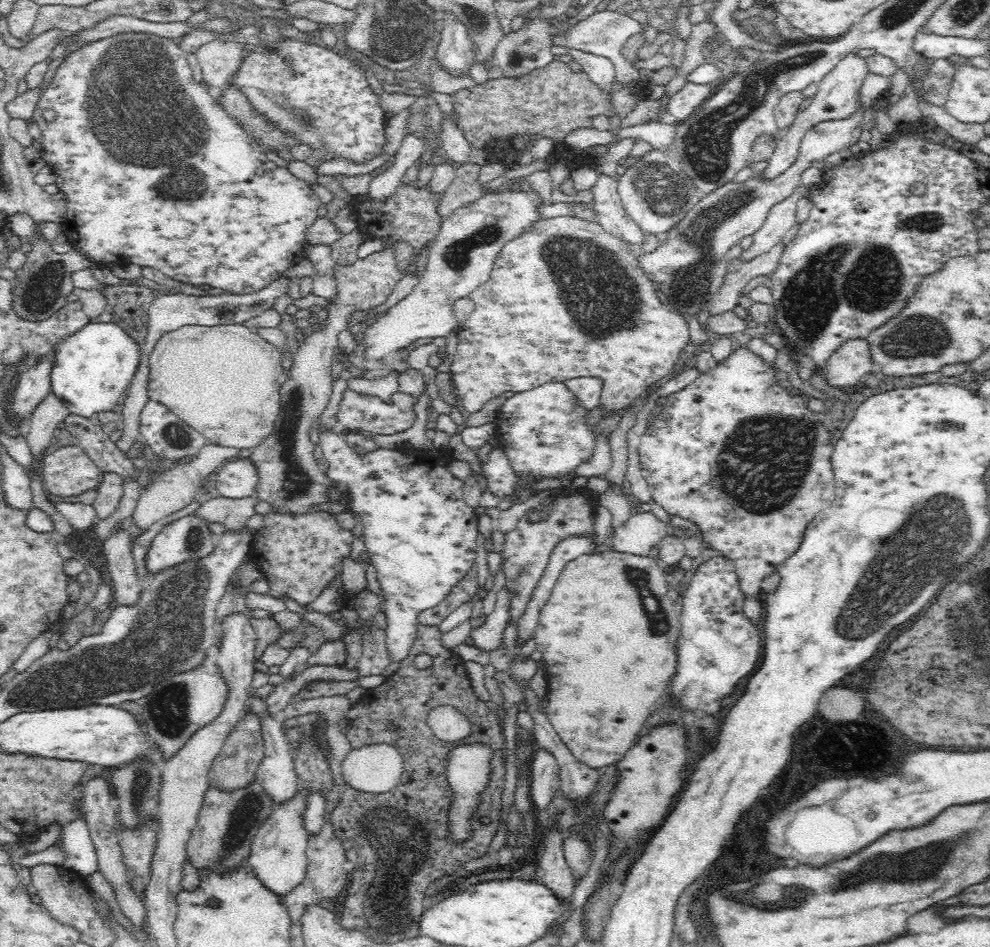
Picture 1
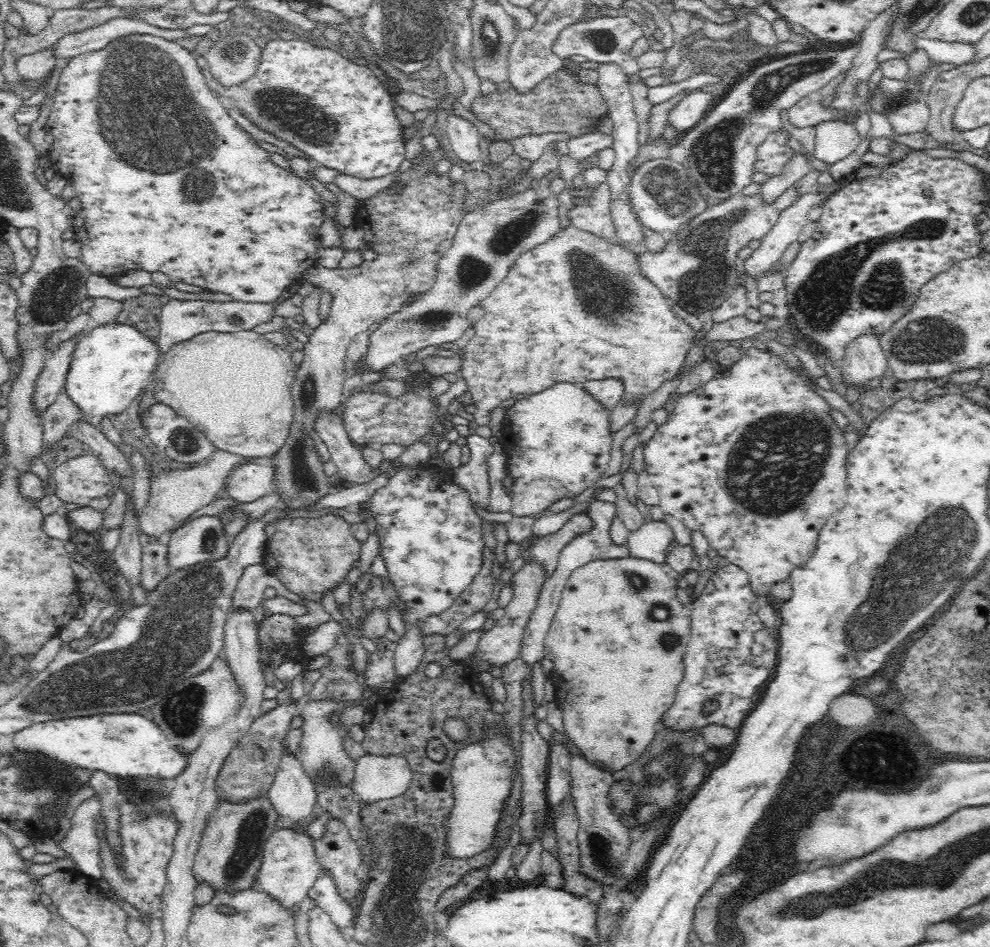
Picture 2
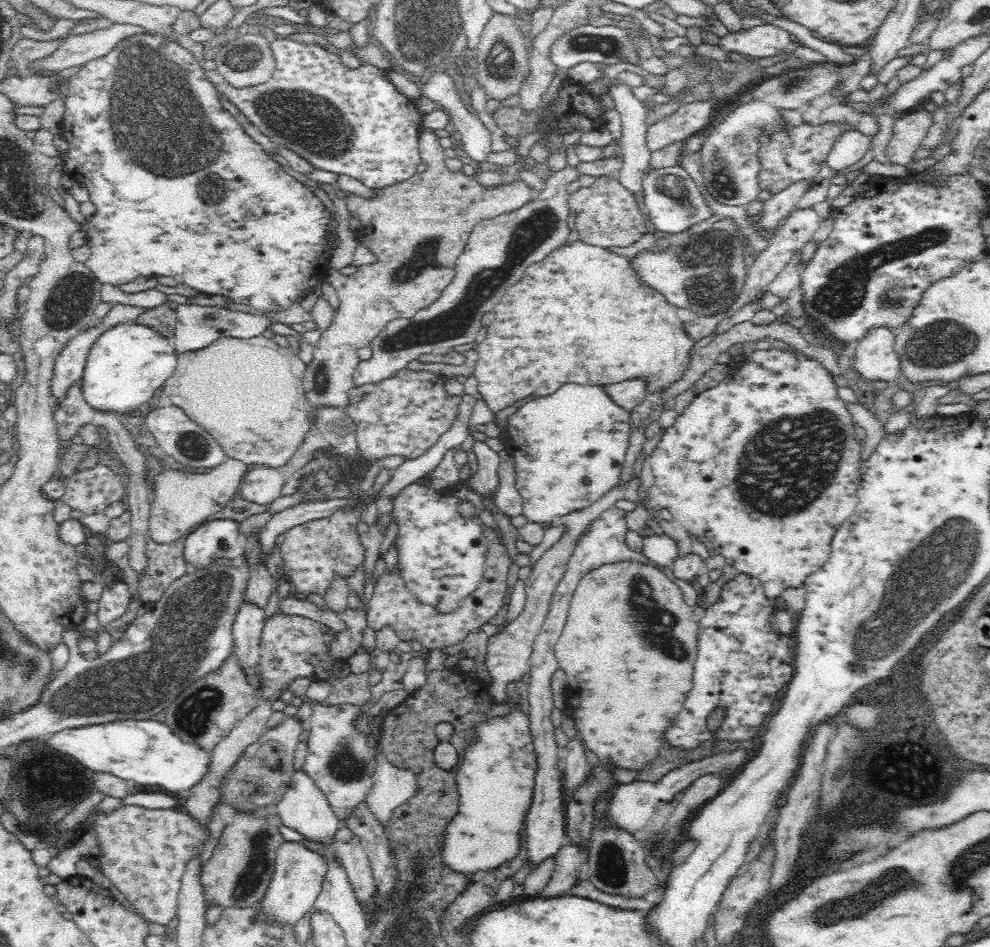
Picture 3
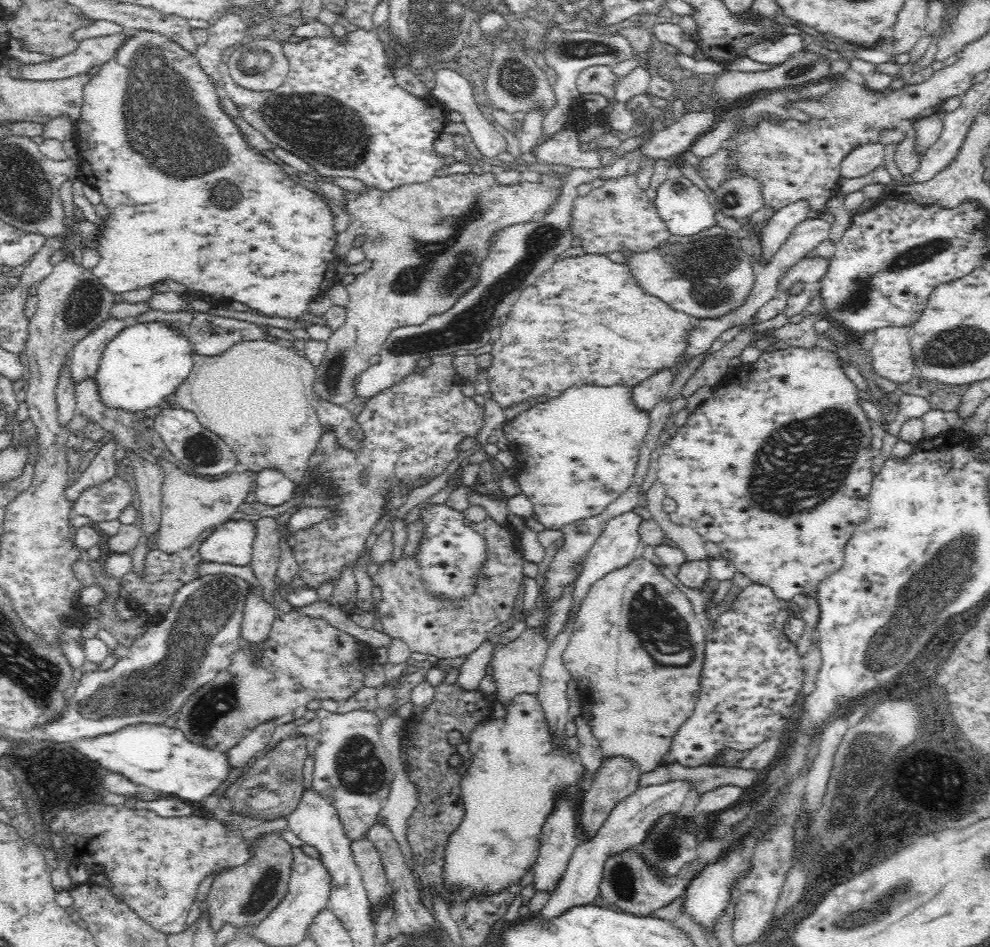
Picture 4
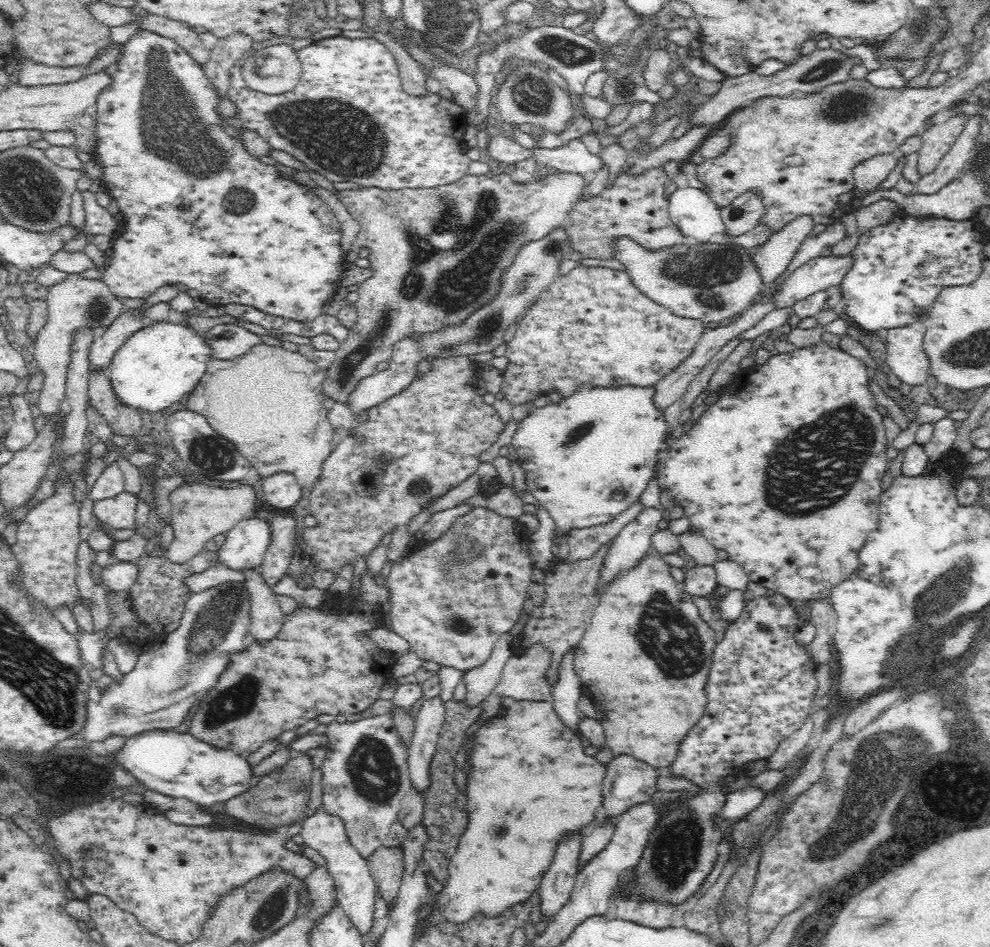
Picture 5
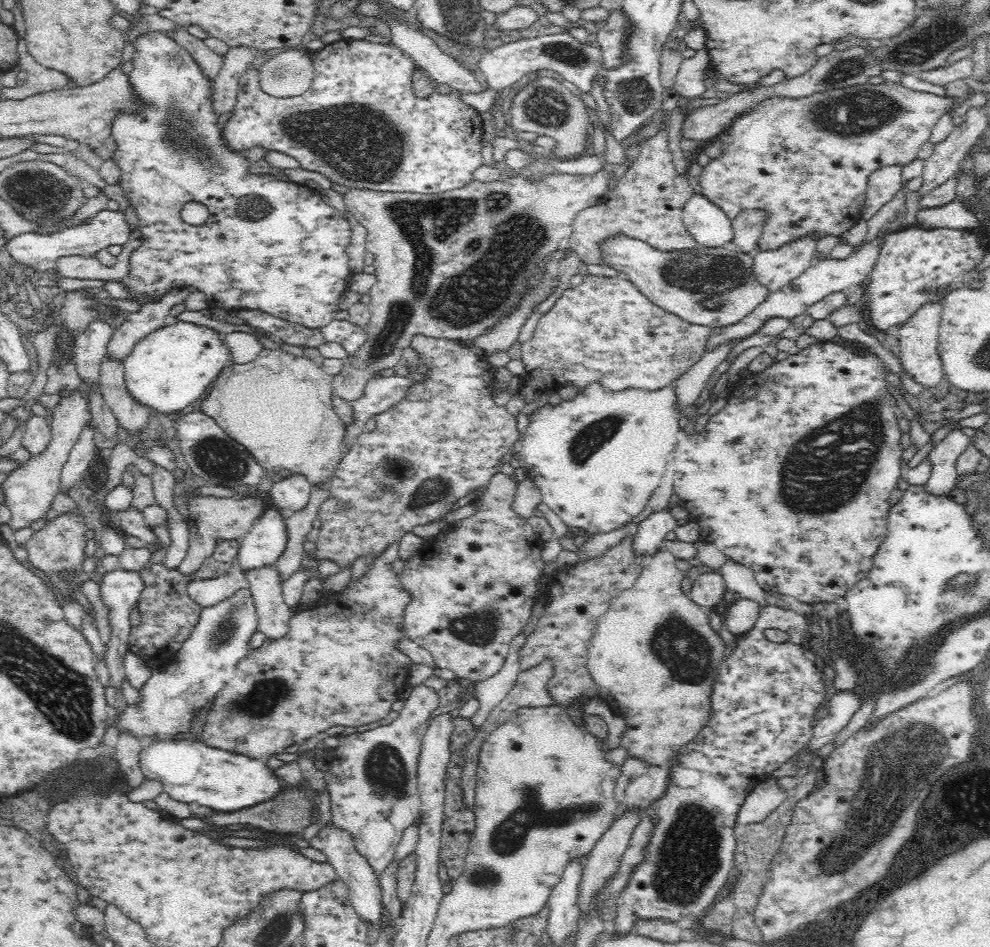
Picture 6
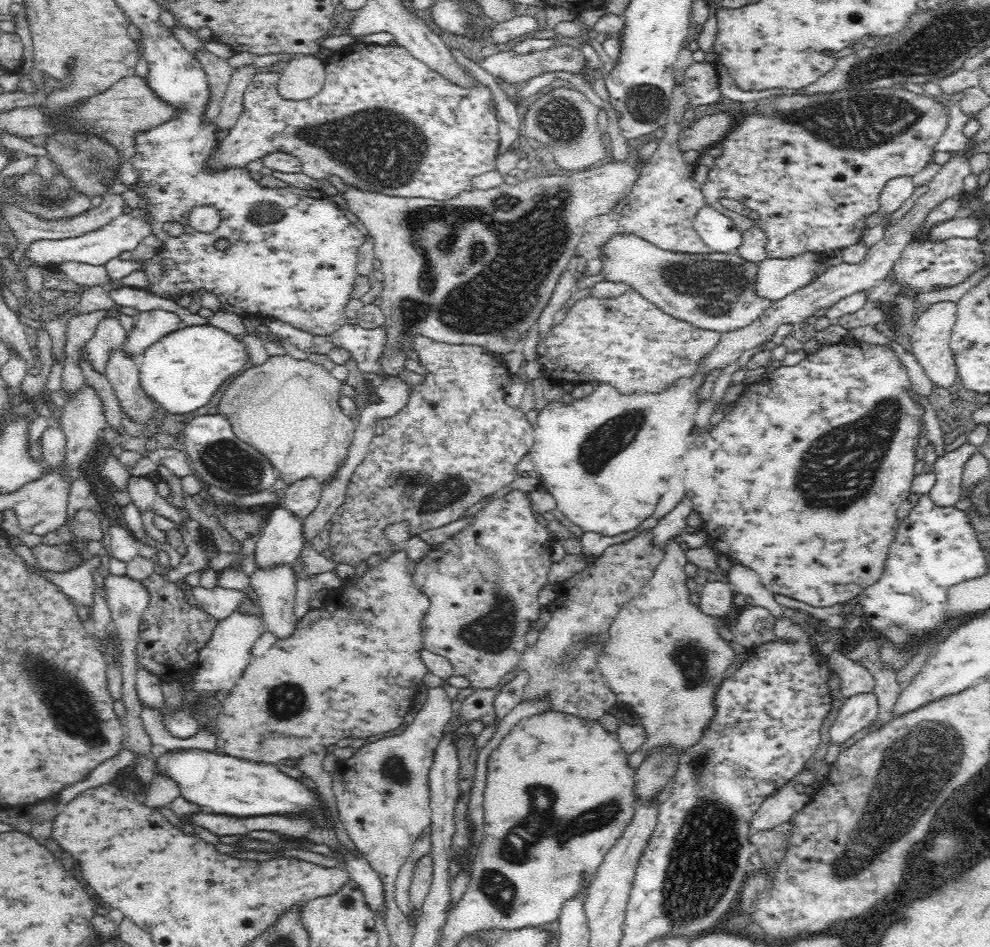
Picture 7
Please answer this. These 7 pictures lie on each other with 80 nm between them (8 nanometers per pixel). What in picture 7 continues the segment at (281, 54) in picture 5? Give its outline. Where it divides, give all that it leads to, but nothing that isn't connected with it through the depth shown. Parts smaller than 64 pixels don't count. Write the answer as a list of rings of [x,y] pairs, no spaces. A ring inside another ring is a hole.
[[[299,54],[290,62],[280,62],[272,69],[280,74],[274,82],[276,95],[294,101],[316,96],[324,86],[324,64],[310,54]]]

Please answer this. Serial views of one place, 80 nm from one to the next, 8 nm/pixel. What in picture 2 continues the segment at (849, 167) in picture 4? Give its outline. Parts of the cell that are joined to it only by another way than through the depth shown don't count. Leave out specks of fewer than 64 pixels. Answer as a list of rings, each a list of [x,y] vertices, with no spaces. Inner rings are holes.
[[[845,121],[820,122],[814,126],[812,156],[828,166],[843,160],[862,142],[863,132]]]

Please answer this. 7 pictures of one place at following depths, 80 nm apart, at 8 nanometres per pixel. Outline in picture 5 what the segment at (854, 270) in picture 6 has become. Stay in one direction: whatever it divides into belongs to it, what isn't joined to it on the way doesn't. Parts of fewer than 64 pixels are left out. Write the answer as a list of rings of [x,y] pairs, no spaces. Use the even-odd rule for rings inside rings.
[[[819,256],[801,264],[788,273],[782,286],[775,292],[775,308],[792,307],[798,300],[820,290],[835,286],[848,268],[848,256]]]

